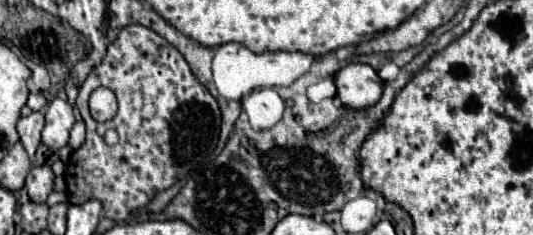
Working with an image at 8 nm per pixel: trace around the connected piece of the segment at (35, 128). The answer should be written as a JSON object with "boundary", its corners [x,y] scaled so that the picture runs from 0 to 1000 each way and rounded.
{"boundary":[[[64,472],[53,498],[41,498],[34,515],[34,566],[38,566],[38,600],[49,634],[56,672],[62,672],[75,617],[75,566],[83,540],[83,489],[75,472]]]}

